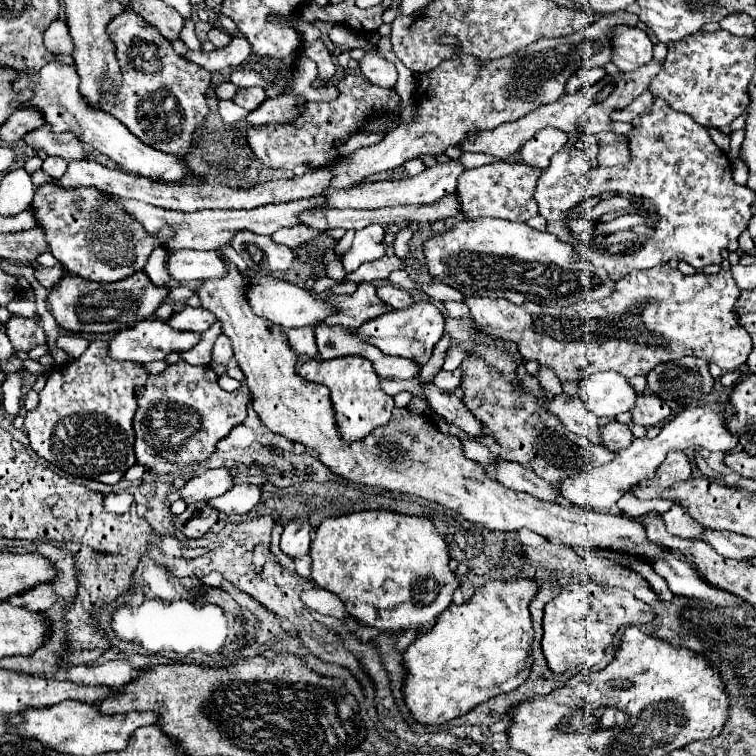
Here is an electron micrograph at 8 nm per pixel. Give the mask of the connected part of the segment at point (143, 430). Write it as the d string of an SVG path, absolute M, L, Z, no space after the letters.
M178 361L162 373L150 375L144 385L136 387L138 409L132 421L136 433L136 463L156 475L164 475L176 473L190 463L206 461L216 451L216 443L246 419L248 393L244 385L232 393L220 389L210 365L194 367Z

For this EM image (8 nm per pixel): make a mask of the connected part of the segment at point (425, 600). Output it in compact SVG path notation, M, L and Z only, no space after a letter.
M386 509L374 511L358 511L340 517L330 517L320 523L312 539L312 581L338 595L346 611L366 623L368 627L376 627L380 631L400 633L408 627L412 629L430 629L438 615L452 603L454 589L458 587L458 579L452 577L448 567L450 563L450 547L436 531L434 523L428 517L402 515Z

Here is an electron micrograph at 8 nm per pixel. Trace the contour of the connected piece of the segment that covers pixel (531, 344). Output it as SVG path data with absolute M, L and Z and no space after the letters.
M656 265L646 271L630 271L602 301L580 299L570 307L548 307L532 301L514 305L506 299L468 297L464 303L470 307L472 317L478 321L478 325L482 325L482 329L486 329L486 333L516 343L520 355L526 361L534 359L540 365L552 367L560 381L582 381L584 377L598 371L616 371L626 379L634 375L648 375L658 363L676 361L686 355L700 357L724 371L740 369L750 353L750 335L738 325L734 317L732 307L738 297L740 289L730 271L720 271L716 275L706 275L702 271L694 275L682 275L670 265Z

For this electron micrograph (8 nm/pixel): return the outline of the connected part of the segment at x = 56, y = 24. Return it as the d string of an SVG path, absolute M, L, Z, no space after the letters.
M62 19L52 21L52 25L50 25L50 27L46 29L46 33L44 33L44 45L46 45L46 49L48 49L50 53L54 53L54 55L60 55L60 53L72 55L74 45L72 45L72 37L70 37L70 33L68 33L66 21L62 21Z

